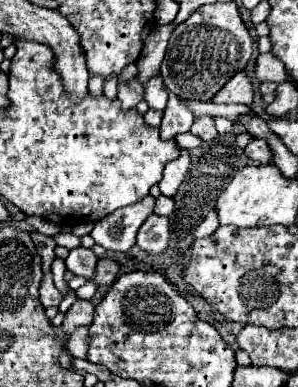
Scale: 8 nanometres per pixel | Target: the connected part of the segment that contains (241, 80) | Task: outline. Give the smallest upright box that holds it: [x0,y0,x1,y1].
[212,72,254,104]

